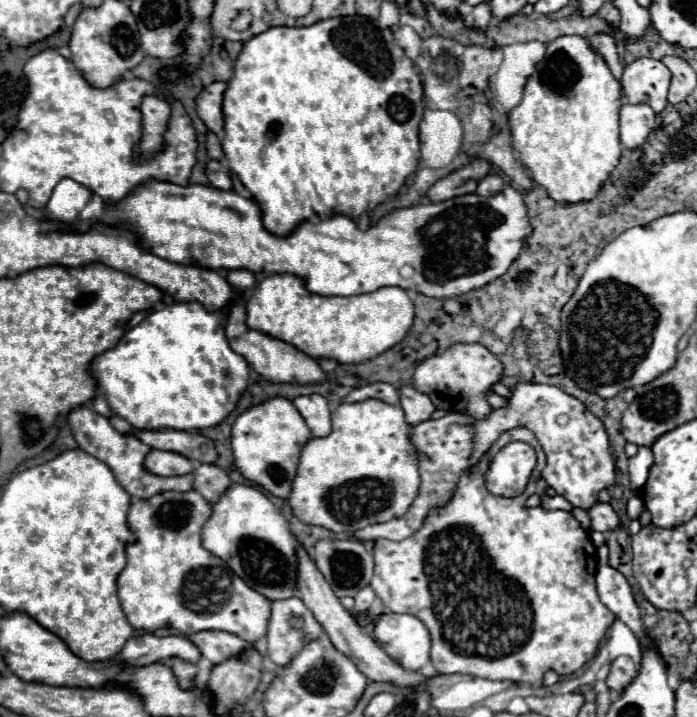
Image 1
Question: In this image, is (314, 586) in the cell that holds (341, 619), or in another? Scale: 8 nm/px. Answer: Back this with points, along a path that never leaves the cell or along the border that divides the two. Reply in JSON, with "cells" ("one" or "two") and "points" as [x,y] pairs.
{"cells":"one","points":[[323,606]]}

